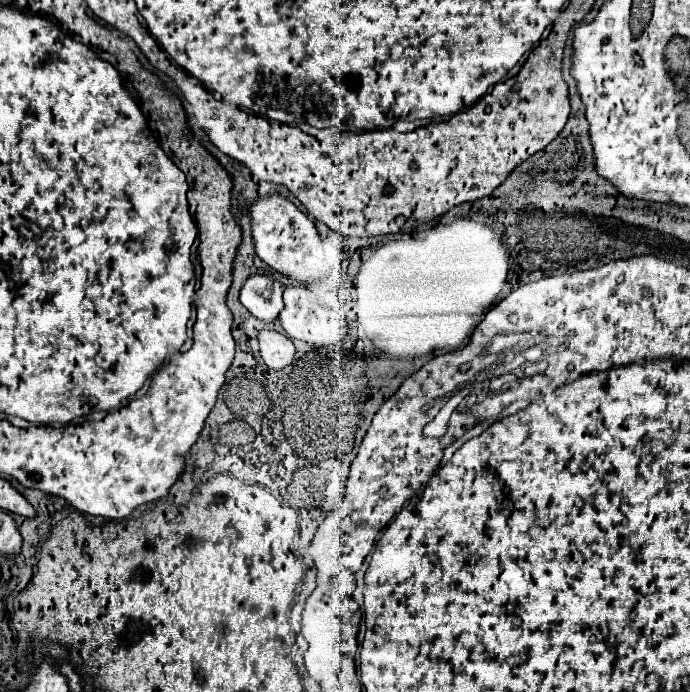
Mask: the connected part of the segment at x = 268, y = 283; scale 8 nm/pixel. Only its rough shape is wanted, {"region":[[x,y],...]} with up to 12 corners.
{"region":[[251,276],[241,304],[261,322],[279,318],[283,286]]}

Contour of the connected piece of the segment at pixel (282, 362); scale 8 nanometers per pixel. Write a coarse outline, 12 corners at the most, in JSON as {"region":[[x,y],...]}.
{"region":[[275,330],[259,332],[263,362],[281,370],[293,362],[293,340]]}

